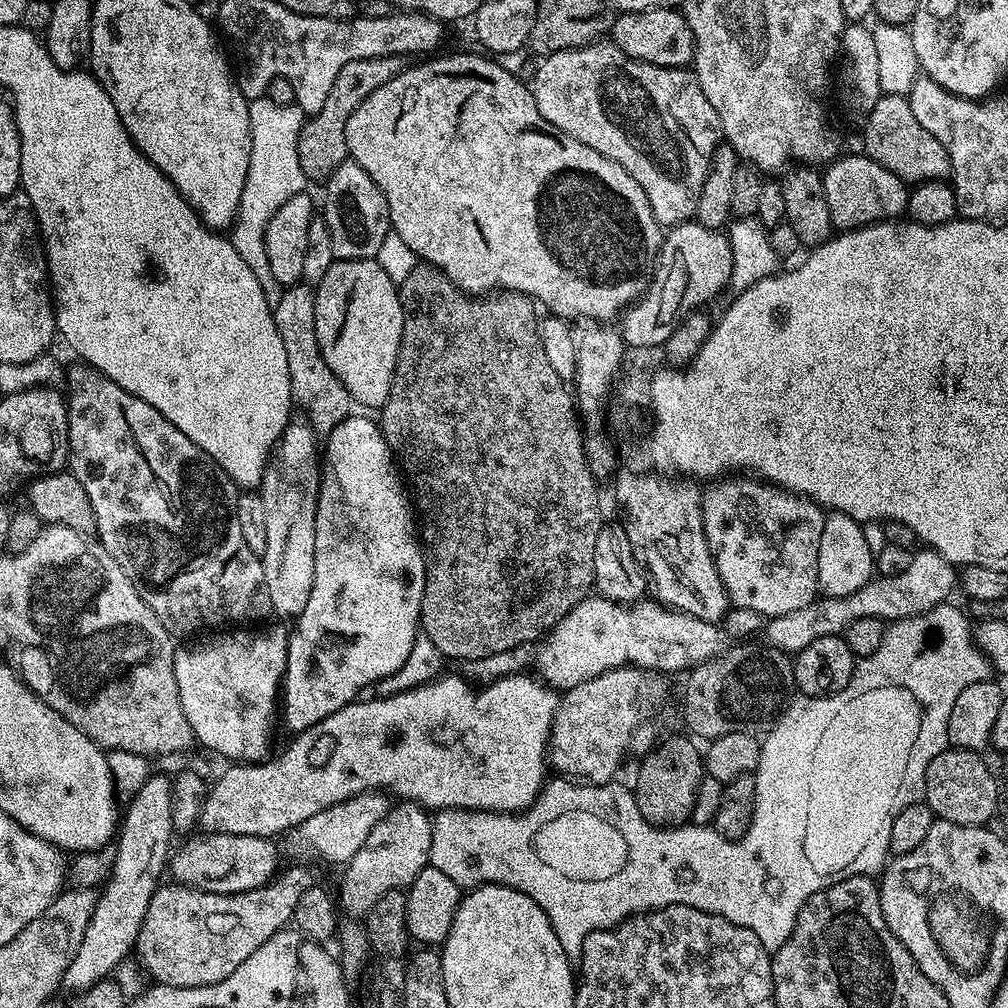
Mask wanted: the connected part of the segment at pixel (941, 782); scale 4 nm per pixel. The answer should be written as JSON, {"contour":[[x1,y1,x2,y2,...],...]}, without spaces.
{"contour":[[949,746,929,762,922,800,930,806,935,819,976,827,990,822,998,804,998,782,984,758,981,753]]}

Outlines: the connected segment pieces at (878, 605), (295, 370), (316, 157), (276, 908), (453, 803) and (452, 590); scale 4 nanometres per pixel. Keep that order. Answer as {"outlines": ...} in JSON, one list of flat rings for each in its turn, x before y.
{"outlines":[[[920,548,900,574,873,577,862,590,856,590,846,598,818,596,799,610,771,617,765,625,764,636,768,638,767,643,771,647,795,654,818,638,841,635,858,618,878,617,882,621,891,622,926,613,934,606,945,603,957,584,955,565,942,558,937,551]],[[301,282,285,287,280,294,278,306,272,309,274,326,282,334,282,346,286,350,286,362,290,365,290,386,293,401,305,412,307,423,312,425,313,432,327,434,338,426,347,416,353,415,354,401,338,382,338,374,326,366,322,350,318,346,318,334,314,330,314,292,309,285]],[[383,56,382,58,358,58,354,62,346,62,346,66,342,66,342,70,338,70,338,78,334,78,334,86,330,86,330,95,322,105,322,110,311,113,305,119,304,129,300,131,298,138,298,162,302,162,302,170,309,181,326,182,330,178,330,174,334,174,334,170,338,170,338,166,342,166,342,162,349,159,346,146,346,122,350,122,350,114,354,114,354,110,358,110,358,106,362,106,362,102,366,102,366,98,370,98,370,94,374,94,374,90,378,90,378,86,390,82,390,78,394,78,399,72,404,71,405,67,405,57]],[[308,866,296,867,300,868,285,867,261,888,238,894,214,894,175,882,161,883,150,898,142,930,136,939,135,959,140,959,141,966,153,976,151,979,155,983,175,988,210,986,230,978,230,974,234,974,234,970,238,970,238,966,242,966,242,962,246,962,246,958,250,958,250,954,254,954,262,942,274,938,276,932,285,931,289,927,302,894,313,888,314,880]],[[440,674,435,680,431,680,427,684,418,685,416,688,381,695,381,700,364,701,364,698,357,699,342,710,322,718,322,722,310,726,305,732,293,735,291,737,292,745,281,756,276,754,267,762,257,763,254,770,258,775,264,776,265,782,268,783,264,788,264,792,258,793,257,796,252,792,248,792,248,788,244,784,236,784,232,788,232,776,228,772,222,773,218,780,212,780,210,787,217,792,224,793,225,798,228,800,228,818,236,820,236,824,231,824,232,822,225,823,222,831,226,834,246,834,247,836,276,838,296,824,302,823,306,818,314,818,314,814,318,814,338,802,361,796,364,792,375,792,377,790,387,790,393,797,395,797,394,795,400,796,396,798,404,802,419,804,425,810,467,808,469,812,524,811,540,797,540,792,546,783,546,777,549,775,549,773,547,774,547,772,550,772,548,739,552,733,556,707,560,704,557,689,545,684,543,680,535,675,532,675,533,677,528,675,513,674,501,680,495,680,493,684,476,687,465,680,463,675,446,676,446,674]],[[417,262,414,271,406,277,406,282,398,287,404,325,390,394,383,408,379,409,378,423,392,450,395,463,406,477,418,513,418,536,424,550,424,597,420,607,420,628,449,661,467,662,487,658,489,654,502,654,502,650,523,644,531,645,532,640,539,641,547,637,556,623,593,591,596,582,594,545,598,543,602,527,600,496,596,493,598,481,588,469,588,459,584,453,585,435,582,433,573,393,566,381,554,374,546,358,546,350,542,350,540,320,536,316,537,305,532,297,503,290,469,294,456,288,454,282,450,282,450,278,446,278,446,274,442,274,435,266,423,262]]]}

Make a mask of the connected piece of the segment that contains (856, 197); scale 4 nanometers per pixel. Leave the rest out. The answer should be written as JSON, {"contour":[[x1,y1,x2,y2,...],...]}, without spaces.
{"contour":[[841,155,822,172,826,206,830,206,832,227,836,230,865,228,868,224,896,220,905,215,908,206,909,185,886,170,886,166,878,166,878,162,874,162,868,155,859,155]]}

